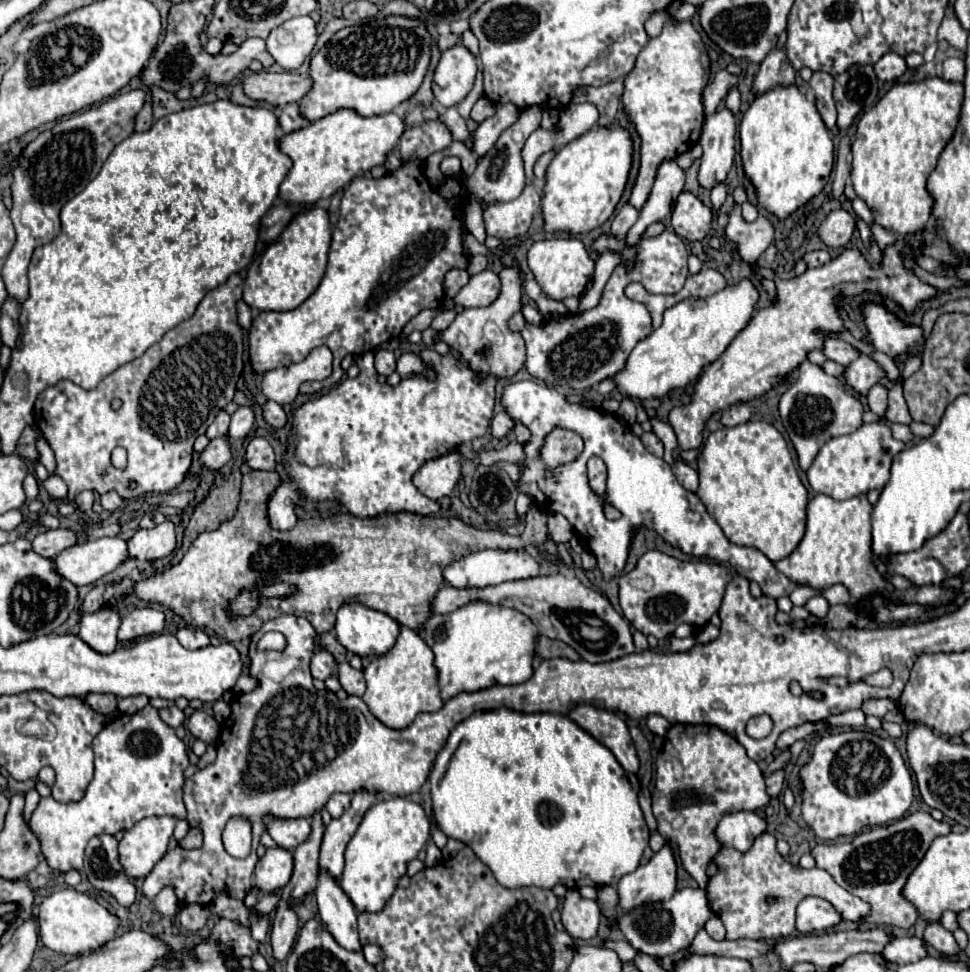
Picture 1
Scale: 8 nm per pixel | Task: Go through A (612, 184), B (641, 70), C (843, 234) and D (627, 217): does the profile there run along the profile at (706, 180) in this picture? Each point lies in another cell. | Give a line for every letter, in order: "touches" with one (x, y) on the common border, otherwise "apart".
A: apart
B: touches (701, 128)
C: apart
D: apart

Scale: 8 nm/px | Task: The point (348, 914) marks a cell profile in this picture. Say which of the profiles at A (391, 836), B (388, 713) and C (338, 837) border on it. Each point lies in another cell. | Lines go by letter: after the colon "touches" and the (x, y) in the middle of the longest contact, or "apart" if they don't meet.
A: touches (348, 896)
B: apart
C: touches (330, 873)

